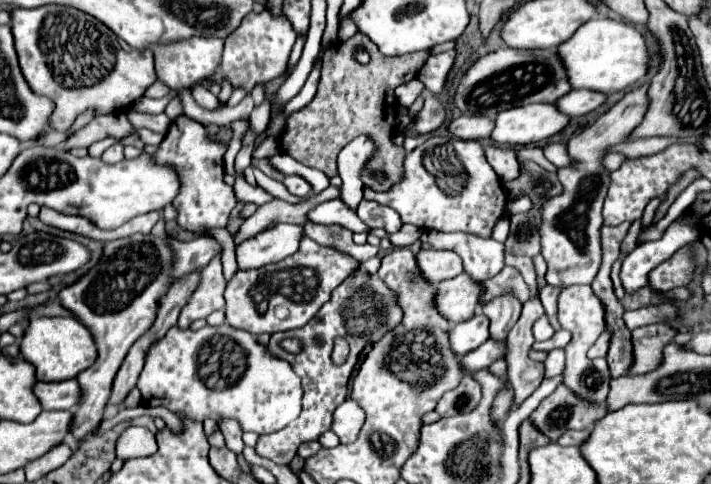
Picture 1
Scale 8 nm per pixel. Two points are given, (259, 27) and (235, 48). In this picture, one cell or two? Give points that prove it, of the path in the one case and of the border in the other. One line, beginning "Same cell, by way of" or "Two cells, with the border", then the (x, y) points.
Same cell, by way of (251, 42)

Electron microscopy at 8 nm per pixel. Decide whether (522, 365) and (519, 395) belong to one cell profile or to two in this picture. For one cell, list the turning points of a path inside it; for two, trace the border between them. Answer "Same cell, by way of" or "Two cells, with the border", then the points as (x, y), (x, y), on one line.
Same cell, by way of (515, 375)

